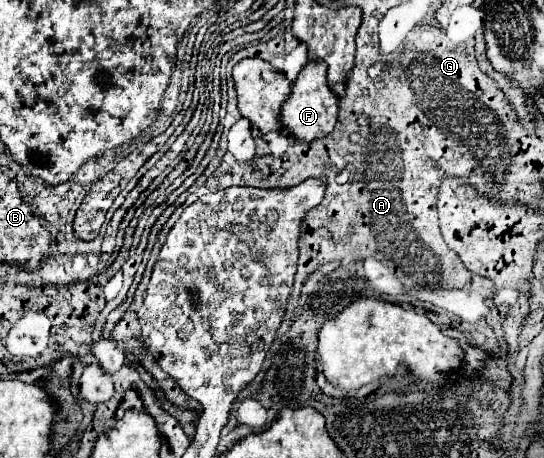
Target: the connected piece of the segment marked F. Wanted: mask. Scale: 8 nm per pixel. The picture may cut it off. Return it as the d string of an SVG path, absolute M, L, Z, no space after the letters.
M307 64L293 82L289 100L285 100L285 104L281 106L281 114L279 114L281 128L287 130L289 136L301 142L313 142L317 138L325 138L335 128L337 108L339 108L337 102L339 98L335 96L335 92L331 92L325 80L325 68L315 68L315 64Z

